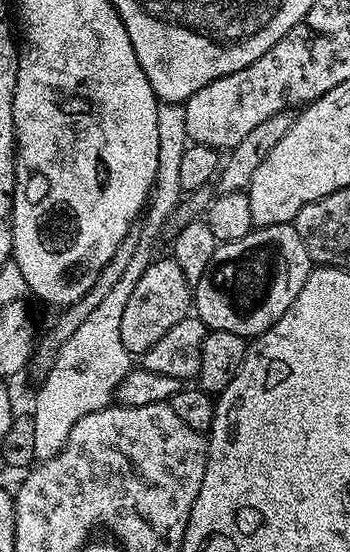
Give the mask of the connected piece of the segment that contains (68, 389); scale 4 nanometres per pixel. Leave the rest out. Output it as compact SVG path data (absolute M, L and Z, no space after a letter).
M160 103L157 110L157 178L139 228L139 245L137 250L133 250L133 258L129 258L125 274L121 274L113 290L109 290L109 295L97 305L97 310L93 310L93 314L89 314L89 318L77 326L73 338L62 344L50 371L40 383L43 385L35 396L33 409L33 450L36 461L42 462L56 456L65 446L69 430L73 430L73 426L77 426L85 414L108 407L114 401L120 382L133 367L132 353L127 352L125 342L121 342L121 314L125 314L125 305L129 303L129 294L133 294L133 286L137 286L141 274L153 259L151 247L159 231L168 227L172 214L181 203L184 190L179 173L184 147L183 104Z

